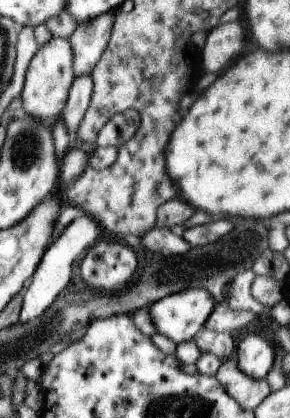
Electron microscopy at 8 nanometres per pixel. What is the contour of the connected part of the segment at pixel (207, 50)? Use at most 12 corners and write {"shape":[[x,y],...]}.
{"shape":[[239,21],[206,32],[205,71],[219,73],[245,45]]}

